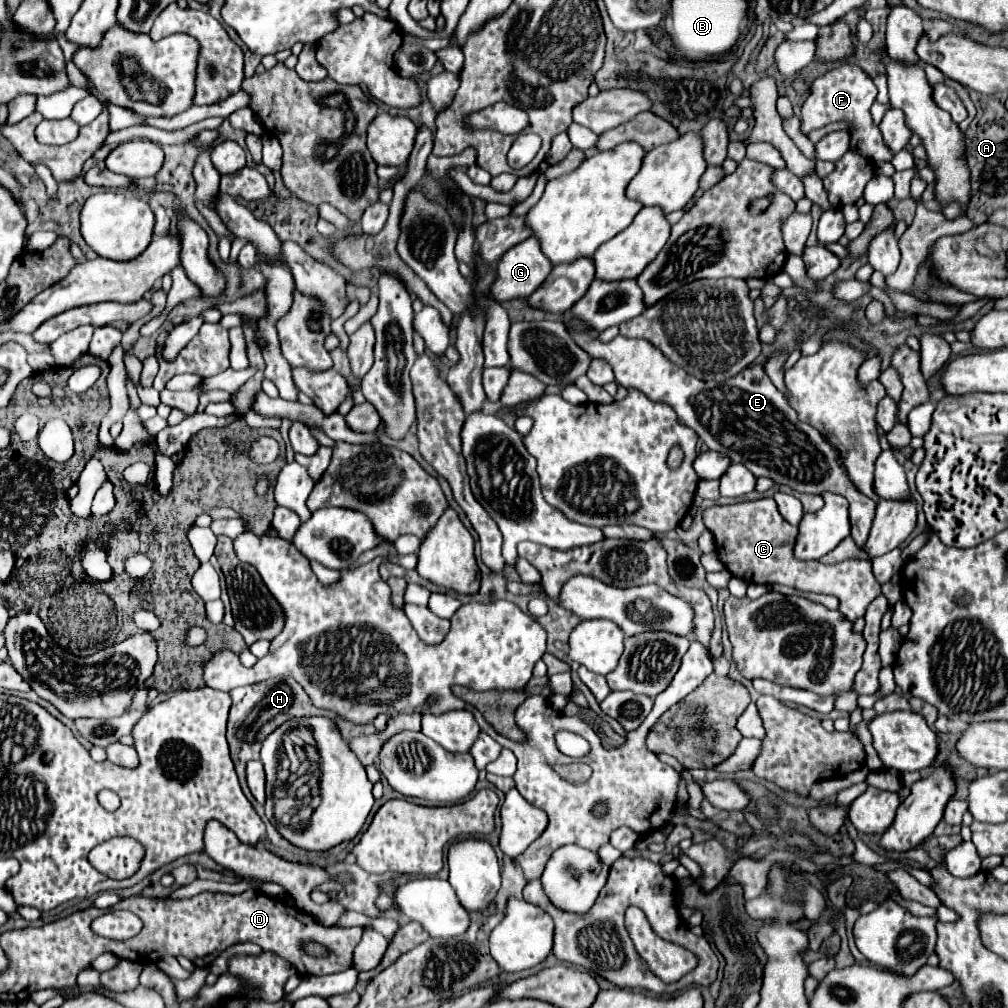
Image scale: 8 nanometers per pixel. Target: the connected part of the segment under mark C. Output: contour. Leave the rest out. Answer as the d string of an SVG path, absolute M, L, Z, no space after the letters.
M774 499L744 501L734 505L714 505L702 513L706 529L716 539L716 551L724 567L748 581L760 585L782 583L798 591L826 593L840 599L840 613L856 621L864 615L866 605L880 595L880 583L872 573L872 563L868 559L844 559L834 565L824 565L820 561L796 561L794 543L798 527L790 525L780 513Z

